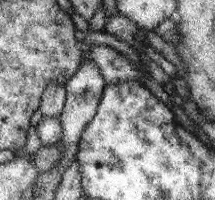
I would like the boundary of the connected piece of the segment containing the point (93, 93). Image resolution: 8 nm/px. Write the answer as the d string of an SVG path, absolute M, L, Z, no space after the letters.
M89 57L89 61L84 61L80 66L80 69L73 74L73 76L64 83L66 90L66 102L61 114L61 120L63 125L63 136L61 142L64 144L64 156L54 166L53 169L57 169L61 174L67 165L70 165L76 160L76 154L78 151L78 142L87 123L95 117L101 95L103 94L106 82L100 75L99 67L96 62Z

